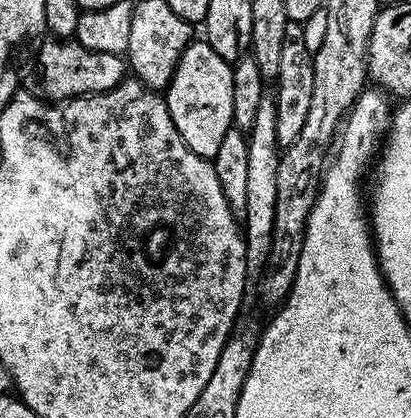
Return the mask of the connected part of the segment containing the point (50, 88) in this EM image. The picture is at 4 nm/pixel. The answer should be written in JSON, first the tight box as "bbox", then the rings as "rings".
{"bbox":[27,40,127,104],"rings":[[[48,40],[37,54],[37,70],[41,75],[27,86],[28,93],[54,104],[86,94],[102,94],[113,90],[127,77],[127,62],[120,54],[91,52],[75,40]]]}

